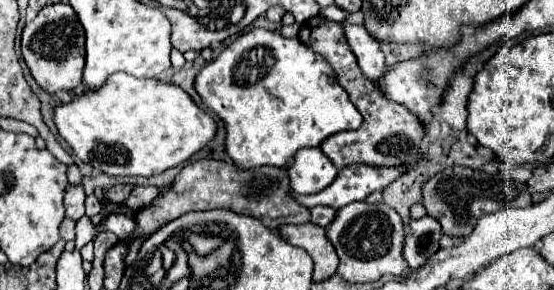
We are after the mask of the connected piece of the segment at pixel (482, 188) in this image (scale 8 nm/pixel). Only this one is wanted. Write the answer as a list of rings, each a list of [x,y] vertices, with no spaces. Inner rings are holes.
[[[448,167],[444,173],[438,173],[422,187],[424,193],[424,207],[428,215],[436,217],[442,223],[442,231],[446,235],[466,237],[476,227],[476,221],[486,213],[496,213],[504,207],[528,207],[530,191],[524,183],[516,183],[506,175],[488,175],[478,169],[470,167]],[[518,185],[518,193],[516,193]]]

